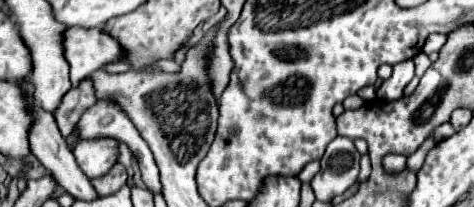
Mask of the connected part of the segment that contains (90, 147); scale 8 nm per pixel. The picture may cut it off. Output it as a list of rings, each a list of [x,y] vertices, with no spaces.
[[[92,138],[82,140],[74,148],[74,156],[78,166],[88,178],[100,178],[110,172],[110,168],[118,162],[118,140],[114,138]]]

